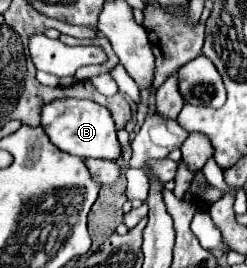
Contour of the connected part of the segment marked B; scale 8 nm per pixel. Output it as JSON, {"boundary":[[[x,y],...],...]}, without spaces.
{"boundary":[[[57,99],[43,107],[41,125],[49,135],[51,143],[57,145],[61,151],[69,155],[77,155],[83,159],[119,159],[121,157],[121,143],[117,139],[115,121],[107,107],[95,101],[83,99]]]}

